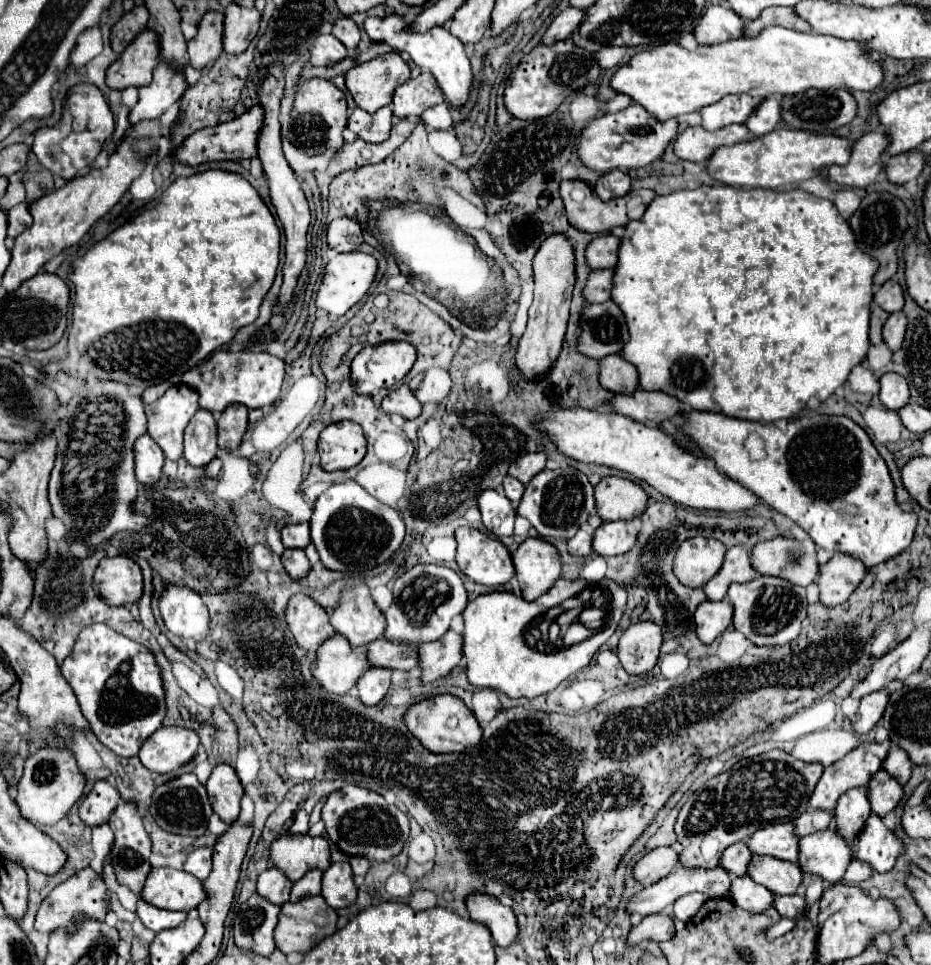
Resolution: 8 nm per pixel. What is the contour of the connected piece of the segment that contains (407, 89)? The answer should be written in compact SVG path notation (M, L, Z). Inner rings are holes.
M423 72L417 78L401 84L393 94L393 114L399 118L405 116L421 116L427 108L441 104L445 100L439 90L433 74Z

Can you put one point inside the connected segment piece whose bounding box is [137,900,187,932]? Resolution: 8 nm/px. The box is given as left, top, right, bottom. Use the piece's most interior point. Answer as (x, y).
(155, 919)

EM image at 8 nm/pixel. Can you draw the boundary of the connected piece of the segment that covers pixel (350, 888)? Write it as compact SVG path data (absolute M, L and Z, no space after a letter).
M335 862L323 872L323 892L321 896L335 910L351 906L357 898L357 888L353 884L353 872L349 862Z

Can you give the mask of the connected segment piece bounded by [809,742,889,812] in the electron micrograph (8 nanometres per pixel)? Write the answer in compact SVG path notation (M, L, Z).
M867 742L851 750L845 758L827 766L809 800L811 808L829 812L835 808L835 802L839 800L841 794L845 794L851 788L865 786L867 778L871 778L871 774L875 774L875 770L881 768L887 750L889 742L885 744Z

